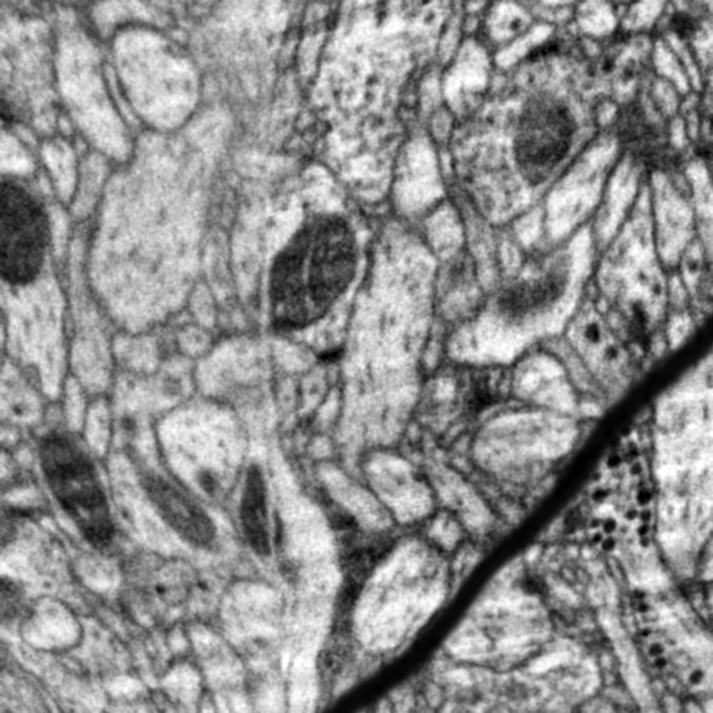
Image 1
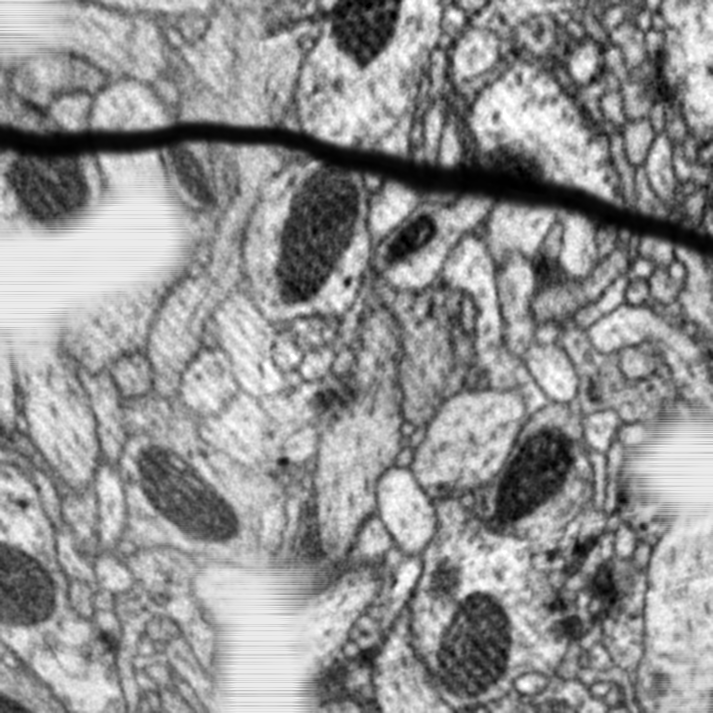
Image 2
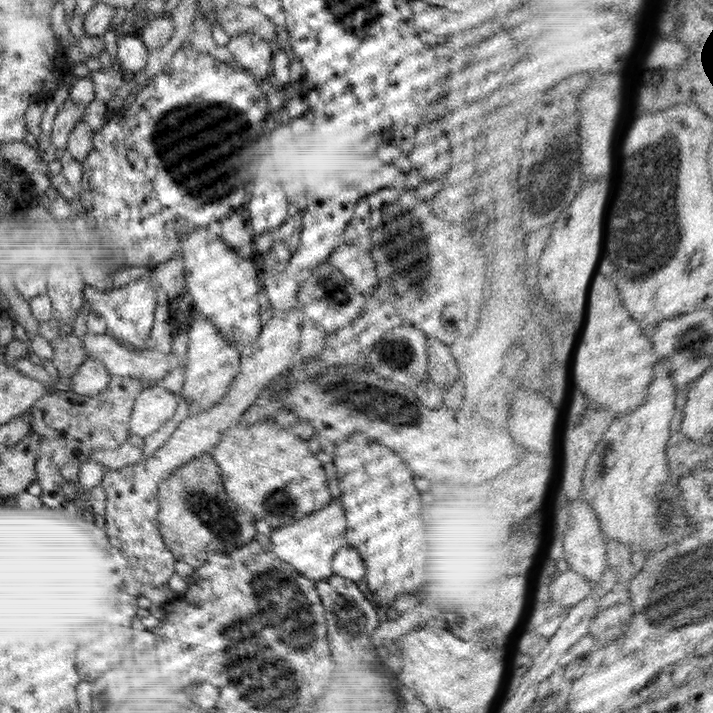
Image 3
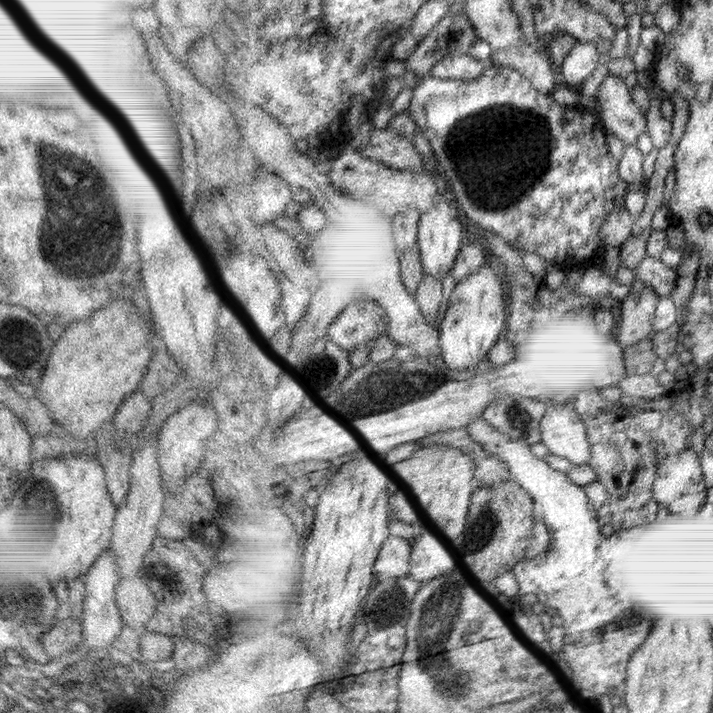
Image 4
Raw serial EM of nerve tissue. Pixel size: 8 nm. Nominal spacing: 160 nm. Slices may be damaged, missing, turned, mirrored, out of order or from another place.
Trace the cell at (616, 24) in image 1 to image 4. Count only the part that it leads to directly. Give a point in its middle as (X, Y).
(584, 59)

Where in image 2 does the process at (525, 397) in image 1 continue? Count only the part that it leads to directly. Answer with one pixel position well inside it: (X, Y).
(550, 365)

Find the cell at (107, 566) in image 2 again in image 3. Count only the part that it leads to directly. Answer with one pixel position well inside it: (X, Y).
(569, 588)

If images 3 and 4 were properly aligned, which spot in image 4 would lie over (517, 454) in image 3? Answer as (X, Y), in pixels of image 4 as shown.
(223, 443)

